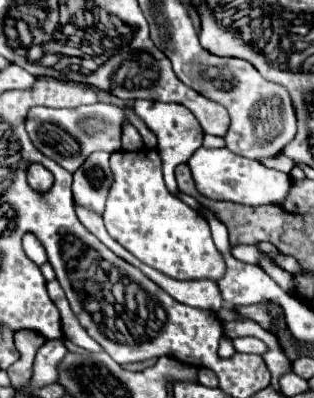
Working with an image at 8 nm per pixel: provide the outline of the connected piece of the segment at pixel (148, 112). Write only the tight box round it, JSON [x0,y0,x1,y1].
[133,101,205,195]

